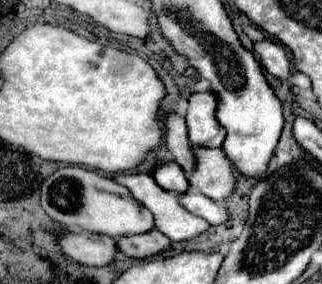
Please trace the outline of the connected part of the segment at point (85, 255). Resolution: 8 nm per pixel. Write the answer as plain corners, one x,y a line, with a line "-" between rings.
64,231
60,245
70,259
86,267
104,267
118,253
118,239
86,231

